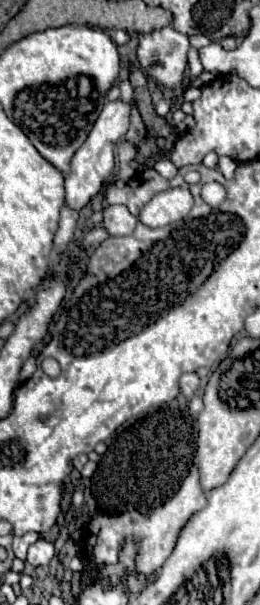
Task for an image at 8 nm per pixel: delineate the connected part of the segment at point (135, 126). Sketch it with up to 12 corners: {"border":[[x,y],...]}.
{"border":[[132,106],[130,128],[124,142],[138,146],[146,136],[146,126],[138,108]]}

